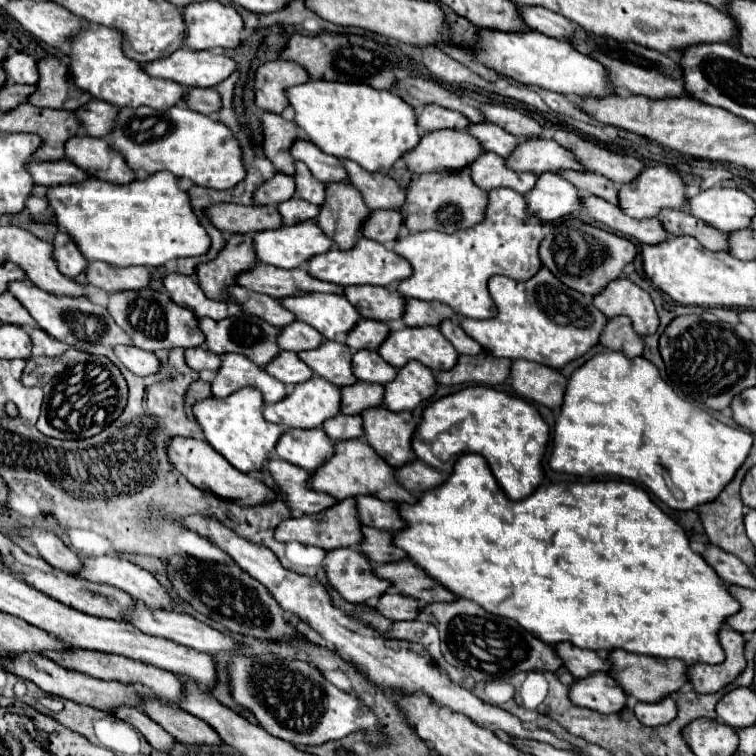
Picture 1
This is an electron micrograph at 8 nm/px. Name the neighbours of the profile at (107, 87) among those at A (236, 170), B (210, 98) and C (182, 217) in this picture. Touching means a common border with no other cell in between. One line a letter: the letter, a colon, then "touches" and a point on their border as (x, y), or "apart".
A: touches (149, 106)
B: touches (185, 95)
C: apart

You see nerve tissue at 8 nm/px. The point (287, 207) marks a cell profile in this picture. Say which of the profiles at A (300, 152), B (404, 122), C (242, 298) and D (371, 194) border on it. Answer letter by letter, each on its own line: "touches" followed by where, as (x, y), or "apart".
A: apart
B: apart
C: apart
D: apart

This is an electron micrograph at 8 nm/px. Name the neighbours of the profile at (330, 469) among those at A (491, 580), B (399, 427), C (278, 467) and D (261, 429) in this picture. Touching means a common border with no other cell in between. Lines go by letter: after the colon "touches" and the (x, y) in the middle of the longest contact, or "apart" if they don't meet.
A: touches (409, 503)
B: touches (379, 454)
C: touches (320, 490)
D: apart

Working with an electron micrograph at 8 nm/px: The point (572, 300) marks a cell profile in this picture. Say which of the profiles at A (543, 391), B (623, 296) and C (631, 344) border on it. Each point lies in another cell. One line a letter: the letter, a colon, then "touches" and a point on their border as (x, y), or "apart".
A: touches (537, 362)
B: touches (599, 309)
C: touches (603, 330)

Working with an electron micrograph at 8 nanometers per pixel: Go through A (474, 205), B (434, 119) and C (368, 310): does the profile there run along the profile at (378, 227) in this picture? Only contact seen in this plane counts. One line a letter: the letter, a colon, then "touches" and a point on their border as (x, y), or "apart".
A: touches (403, 217)
B: apart
C: apart

